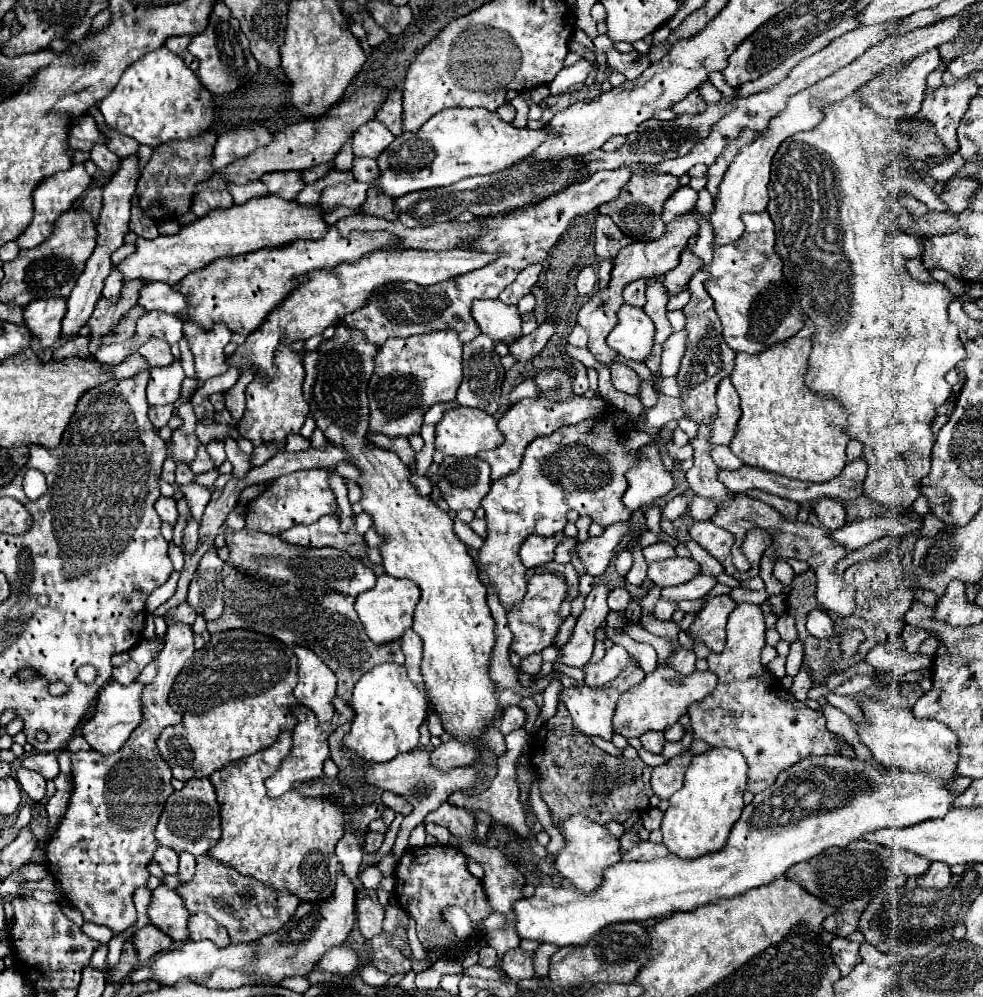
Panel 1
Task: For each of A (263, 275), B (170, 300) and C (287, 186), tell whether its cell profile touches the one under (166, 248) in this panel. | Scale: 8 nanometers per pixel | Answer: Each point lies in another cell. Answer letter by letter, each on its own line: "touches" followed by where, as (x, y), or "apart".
A: touches (250, 252)
B: touches (160, 282)
C: touches (282, 197)

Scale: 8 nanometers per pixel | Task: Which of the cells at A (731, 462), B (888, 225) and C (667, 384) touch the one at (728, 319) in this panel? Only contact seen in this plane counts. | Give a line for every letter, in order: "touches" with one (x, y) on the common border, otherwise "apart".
A: apart
B: touches (783, 264)
C: apart

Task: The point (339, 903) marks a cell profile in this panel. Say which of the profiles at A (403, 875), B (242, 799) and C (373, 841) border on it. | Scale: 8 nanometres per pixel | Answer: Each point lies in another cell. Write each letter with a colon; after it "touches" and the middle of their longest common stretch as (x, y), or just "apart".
A: apart
B: touches (329, 895)
C: apart

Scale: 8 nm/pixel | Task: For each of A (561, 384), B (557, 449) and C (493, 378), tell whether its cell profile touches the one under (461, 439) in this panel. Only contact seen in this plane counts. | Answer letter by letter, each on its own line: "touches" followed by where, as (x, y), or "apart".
A: touches (494, 447)
B: apart
C: touches (478, 407)

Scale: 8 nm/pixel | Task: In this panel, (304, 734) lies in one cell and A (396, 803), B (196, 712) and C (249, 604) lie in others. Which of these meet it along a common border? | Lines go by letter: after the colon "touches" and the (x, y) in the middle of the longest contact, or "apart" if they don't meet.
A: apart
B: touches (293, 715)
C: touches (343, 697)

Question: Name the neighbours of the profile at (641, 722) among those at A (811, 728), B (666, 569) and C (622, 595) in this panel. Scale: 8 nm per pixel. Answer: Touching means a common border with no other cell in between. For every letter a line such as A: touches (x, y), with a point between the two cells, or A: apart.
A: touches (707, 695)
B: apart
C: apart

